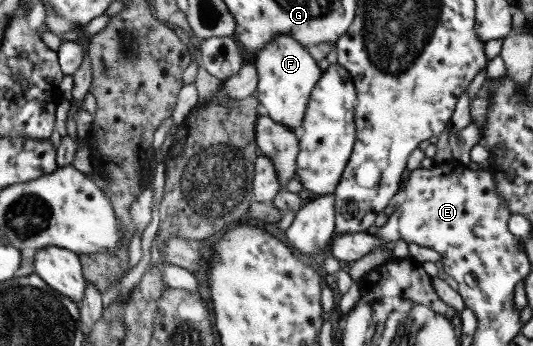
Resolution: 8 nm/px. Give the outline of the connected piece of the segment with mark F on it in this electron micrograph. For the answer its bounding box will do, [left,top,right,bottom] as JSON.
[251,34,323,132]

